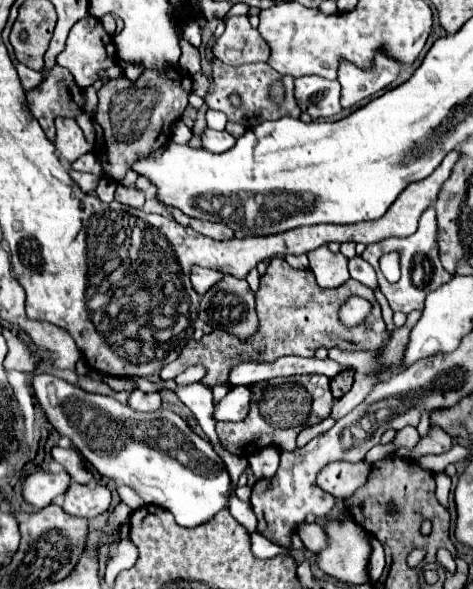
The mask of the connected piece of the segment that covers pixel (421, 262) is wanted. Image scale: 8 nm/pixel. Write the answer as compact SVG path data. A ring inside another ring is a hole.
M430 206L426 208L426 212L422 212L420 216L420 226L418 230L408 236L408 238L386 238L378 244L368 244L362 258L366 262L370 262L378 274L378 282L380 282L380 290L382 294L386 296L388 304L392 310L400 310L404 314L412 312L412 310L422 310L424 308L424 300L426 296L436 290L438 286L446 284L448 280L452 280L452 274L448 274L442 264L440 264L440 258L438 258L438 240L436 240L436 232L438 232L438 222L436 222L436 210ZM388 252L398 252L400 254L400 270L402 270L402 276L396 284L390 284L384 274L380 272L380 266L378 266L378 260L382 254L388 254Z

